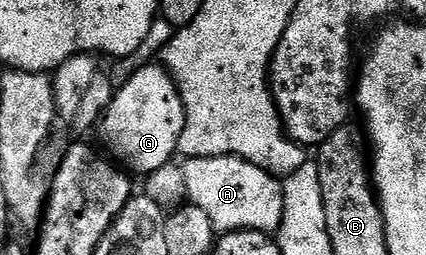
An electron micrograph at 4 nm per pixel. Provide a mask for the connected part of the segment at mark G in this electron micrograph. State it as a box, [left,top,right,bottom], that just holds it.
[99,63,186,175]

